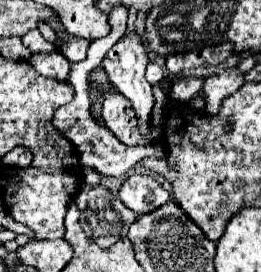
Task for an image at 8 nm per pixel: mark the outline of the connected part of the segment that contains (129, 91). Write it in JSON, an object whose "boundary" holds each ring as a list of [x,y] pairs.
{"boundary":[[[136,32],[126,34],[122,40],[118,40],[118,44],[114,48],[110,48],[110,52],[102,60],[102,68],[108,72],[112,84],[132,102],[132,108],[138,114],[138,128],[140,128],[140,134],[142,136],[150,136],[148,126],[150,126],[150,112],[152,112],[152,106],[154,106],[152,86],[144,78],[144,72],[146,72],[148,62],[150,62],[148,60],[148,48],[144,46],[142,38]]]}

